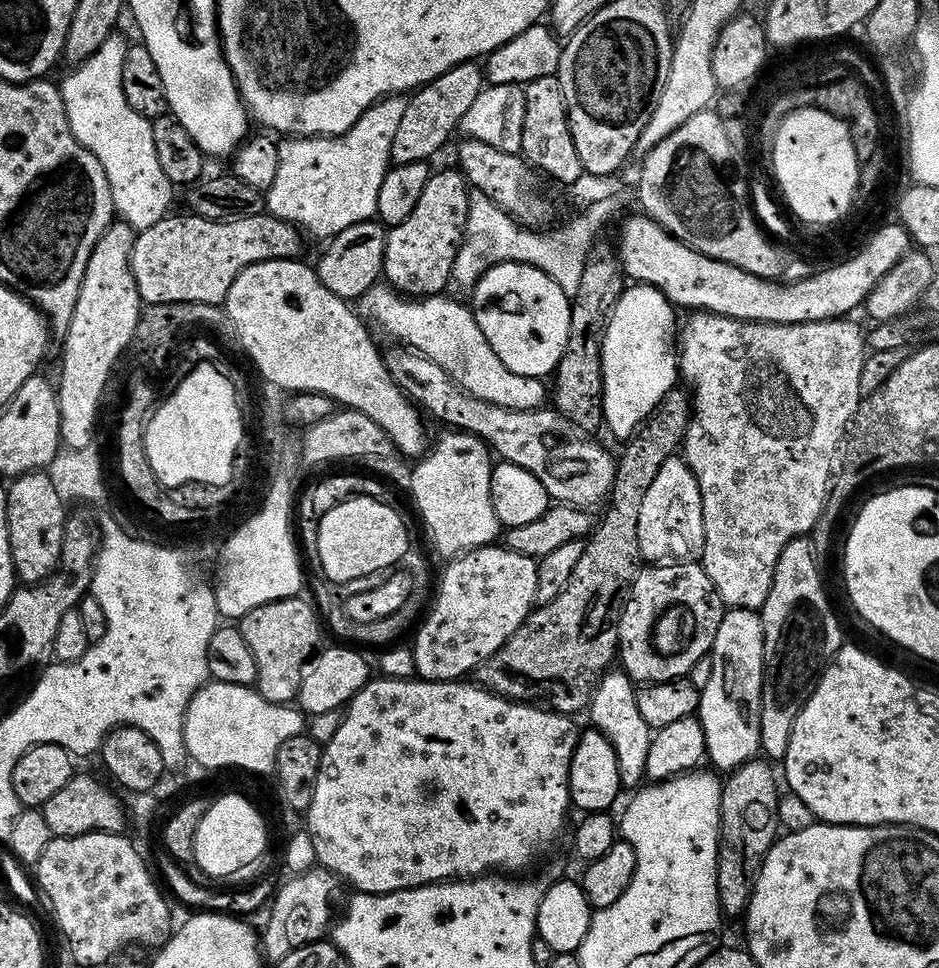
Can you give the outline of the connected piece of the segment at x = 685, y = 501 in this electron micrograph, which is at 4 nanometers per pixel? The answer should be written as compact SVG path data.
M683 459L667 460L658 470L658 478L650 482L642 511L638 514L638 546L648 562L696 562L704 555L702 498L694 474Z

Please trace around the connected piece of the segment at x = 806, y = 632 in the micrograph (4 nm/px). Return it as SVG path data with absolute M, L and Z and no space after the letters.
M797 538L782 550L774 570L774 582L770 586L770 594L766 594L766 602L759 608L760 621L764 631L764 681L762 682L762 698L760 699L760 752L769 761L783 761L786 746L790 746L790 730L794 730L794 718L802 710L802 706L814 694L822 674L831 664L832 659L840 651L840 620L824 593L824 580L820 577L817 557L812 550L811 539Z

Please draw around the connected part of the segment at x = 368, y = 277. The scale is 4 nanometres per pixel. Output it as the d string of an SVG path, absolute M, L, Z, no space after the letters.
M375 219L346 226L346 230L331 237L327 241L328 249L321 254L320 261L315 261L314 264L322 286L326 286L326 290L330 290L338 298L349 302L359 301L381 279L387 237L385 225Z

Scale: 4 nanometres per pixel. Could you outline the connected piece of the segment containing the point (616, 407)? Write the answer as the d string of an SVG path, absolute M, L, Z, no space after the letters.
M632 282L620 293L618 302L612 307L604 338L600 341L602 374L604 375L604 419L603 423L620 439L627 441L632 433L647 420L648 415L666 398L670 389L678 384L678 324L677 309L656 286Z

